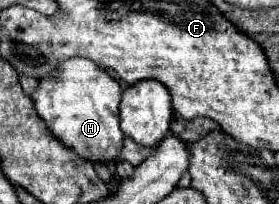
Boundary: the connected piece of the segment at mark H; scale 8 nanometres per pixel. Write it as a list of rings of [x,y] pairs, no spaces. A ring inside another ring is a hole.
[[[69,59],[63,61],[55,75],[41,79],[39,89],[33,93],[33,103],[37,113],[45,119],[49,129],[53,129],[53,135],[57,135],[65,145],[73,147],[75,153],[89,161],[117,161],[123,133],[119,129],[119,99],[121,99],[121,87],[115,79],[111,79],[103,69],[97,65],[91,65],[89,59]]]

